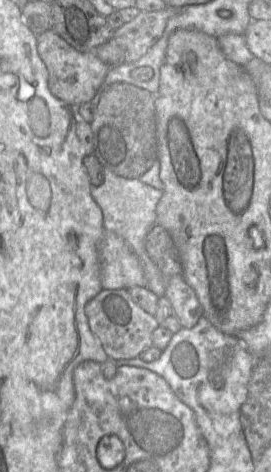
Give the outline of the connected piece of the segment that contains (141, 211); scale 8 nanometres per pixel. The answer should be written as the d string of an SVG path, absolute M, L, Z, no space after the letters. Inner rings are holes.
M103 167L104 182L100 186L91 185L91 196L102 210L104 229L121 236L130 249L139 257L143 266L146 285L159 298L165 296L167 278L150 259L145 248L148 232L156 223L156 206L163 191L143 183L140 179L128 179L118 176L109 168Z

